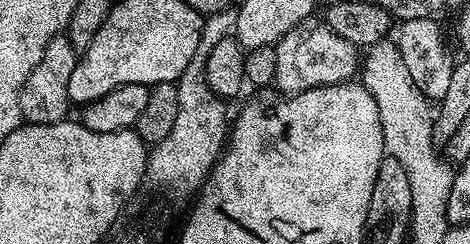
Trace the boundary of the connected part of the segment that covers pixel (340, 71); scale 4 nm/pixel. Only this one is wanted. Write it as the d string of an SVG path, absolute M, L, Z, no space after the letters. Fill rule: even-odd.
M309 20L306 22L301 22L299 26L294 27L293 30L288 32L286 36L280 38L279 42L276 43L276 55L278 56L278 72L276 73L276 80L274 83L275 89L280 89L279 92L281 95L284 96L291 96L294 94L302 94L306 93L308 90L314 90L318 89L320 87L326 87L326 86L339 86L341 82L347 82L349 79L351 79L353 76L352 73L357 73L358 67L361 65L362 58L361 55L358 53L358 48L354 44L350 44L346 40L342 40L340 36L335 34L331 28L327 26L323 21L316 22L317 20Z

